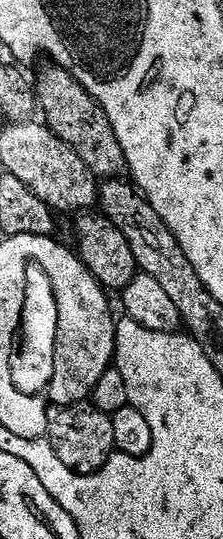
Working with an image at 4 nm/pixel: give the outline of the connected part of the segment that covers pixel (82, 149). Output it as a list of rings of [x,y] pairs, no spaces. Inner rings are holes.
[[[47,67],[34,77],[34,92],[39,112],[44,112],[43,124],[51,129],[62,143],[66,143],[86,163],[86,167],[100,179],[116,179],[125,172],[122,143],[114,135],[114,127],[106,111],[65,69]],[[121,172],[121,173],[120,173]]]

